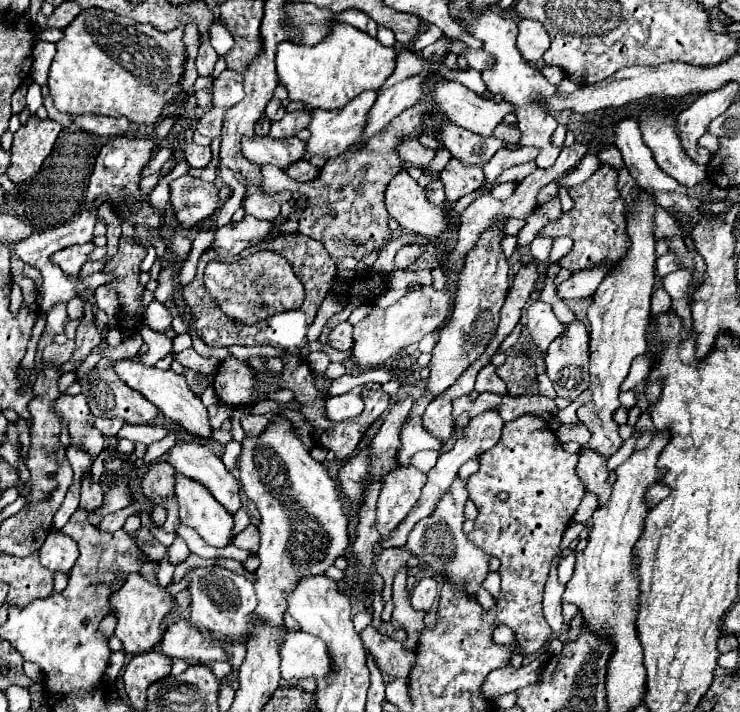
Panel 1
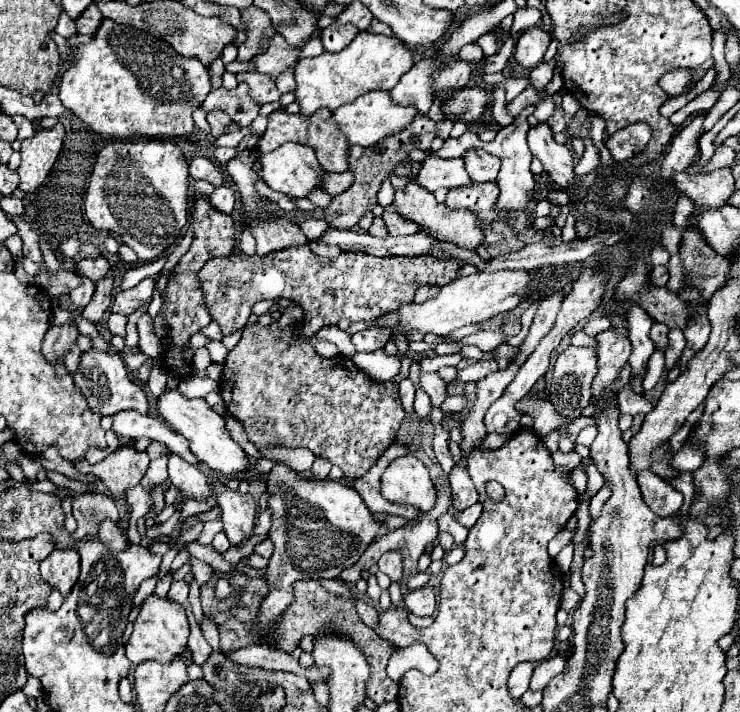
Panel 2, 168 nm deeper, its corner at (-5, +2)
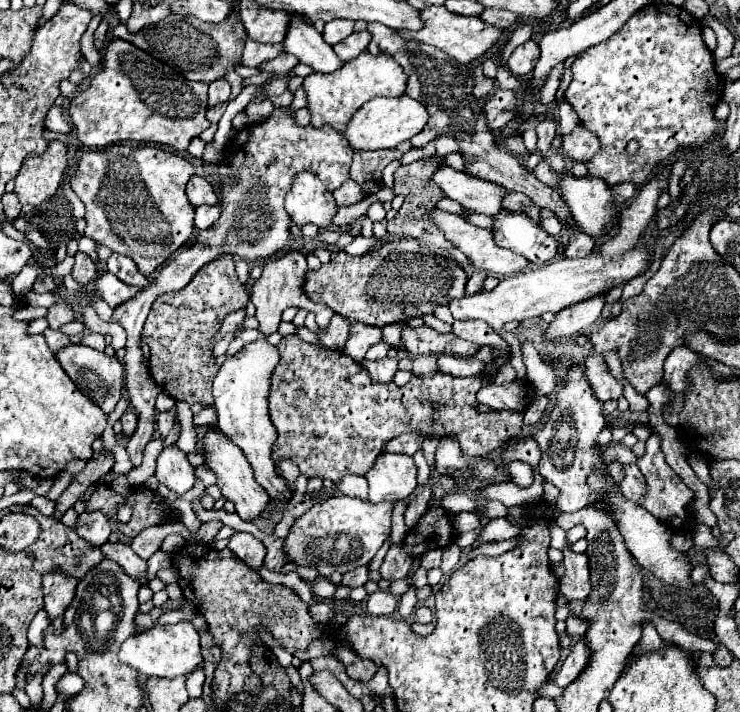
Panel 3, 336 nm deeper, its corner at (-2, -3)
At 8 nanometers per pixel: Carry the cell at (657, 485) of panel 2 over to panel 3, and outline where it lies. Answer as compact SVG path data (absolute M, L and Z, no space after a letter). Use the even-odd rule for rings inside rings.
M636 464L624 466L624 472L626 472L626 476L620 484L620 490L628 500L634 500L636 504L640 504L642 496L646 496L646 480Z

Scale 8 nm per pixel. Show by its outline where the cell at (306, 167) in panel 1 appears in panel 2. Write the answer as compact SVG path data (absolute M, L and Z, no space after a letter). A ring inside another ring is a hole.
M345 171L345 173L337 173L337 175L329 175L325 173L325 191L333 197L341 195L343 191L347 191L355 181L353 171Z

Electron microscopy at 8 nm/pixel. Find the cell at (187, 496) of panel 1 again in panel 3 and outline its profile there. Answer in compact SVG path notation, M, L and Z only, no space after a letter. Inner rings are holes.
M176 446L164 448L162 454L158 456L156 478L160 480L160 484L166 484L178 496L188 492L196 482L194 468L188 464L186 454Z

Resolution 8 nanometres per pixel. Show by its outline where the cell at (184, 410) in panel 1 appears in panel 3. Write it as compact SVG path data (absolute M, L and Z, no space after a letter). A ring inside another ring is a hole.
M208 426L206 434L202 438L202 448L200 450L202 450L202 456L204 456L204 464L216 474L216 486L220 488L220 492L226 500L232 500L236 504L236 512L240 514L240 518L254 520L268 510L268 502L270 502L268 492L254 480L252 468L244 460L244 452L234 442L230 442L228 436L224 436L218 428Z

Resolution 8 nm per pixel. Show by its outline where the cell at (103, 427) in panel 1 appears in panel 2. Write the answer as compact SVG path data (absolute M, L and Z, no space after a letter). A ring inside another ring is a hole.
M121 411L113 415L113 431L125 439L139 439L139 437L155 439L159 443L165 443L171 449L171 453L183 457L187 463L191 465L199 463L191 453L187 439L181 439L181 435L171 431L167 423L151 415L141 415L139 411Z

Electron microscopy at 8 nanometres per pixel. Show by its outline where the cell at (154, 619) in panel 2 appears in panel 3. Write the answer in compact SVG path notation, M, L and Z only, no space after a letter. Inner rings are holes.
M178 622L172 626L170 624L166 624L166 626L156 624L146 632L138 632L134 636L130 636L130 640L126 640L120 646L118 656L120 656L122 664L134 668L142 676L162 676L162 678L186 676L194 668L198 668L198 664L202 662L200 634L196 632L196 628L190 622Z

